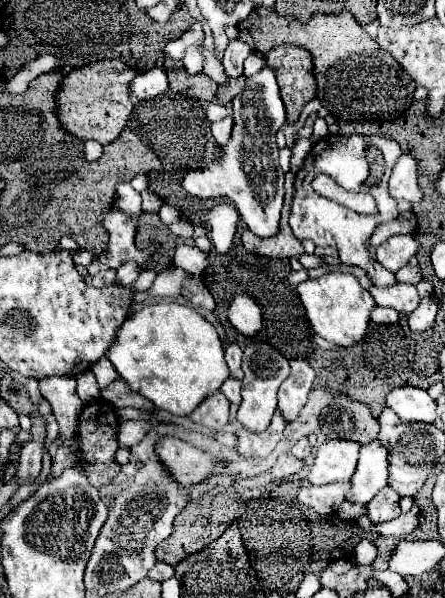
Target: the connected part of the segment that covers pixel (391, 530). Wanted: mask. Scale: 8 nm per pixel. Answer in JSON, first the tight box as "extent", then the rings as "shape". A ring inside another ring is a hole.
{"extent":[357,505,419,537],"shape":[[[413,505],[407,513],[401,513],[399,517],[395,517],[389,523],[371,523],[371,519],[367,515],[361,515],[357,519],[357,523],[369,533],[379,533],[383,537],[403,537],[403,535],[411,533],[417,527],[417,523],[419,523],[419,505]]]}

